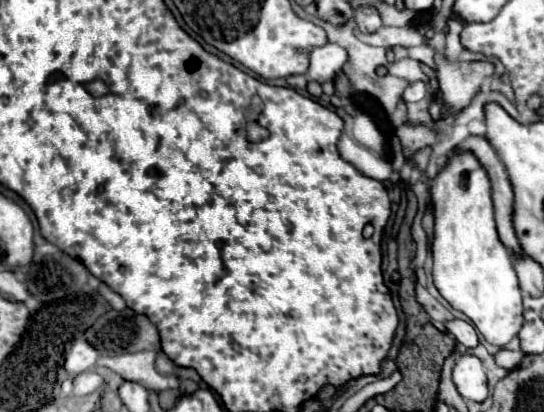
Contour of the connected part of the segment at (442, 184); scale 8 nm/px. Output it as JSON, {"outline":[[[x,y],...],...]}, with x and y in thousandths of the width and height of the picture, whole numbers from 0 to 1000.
{"outline":[[[847,369],[825,379],[822,398],[807,413],[792,451],[792,485],[800,505],[800,583],[796,583],[796,689],[807,714],[829,738],[833,752],[851,757],[888,820],[925,845],[936,835],[961,791],[961,738],[958,704],[950,689],[950,665],[943,650],[943,626],[936,607],[921,592],[906,529],[903,490],[903,442],[881,388],[866,369]]]}

